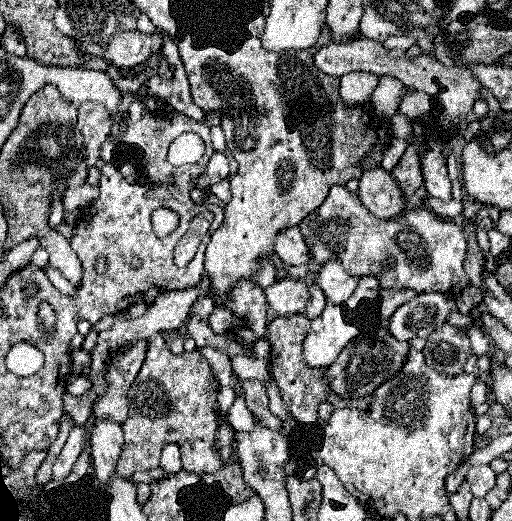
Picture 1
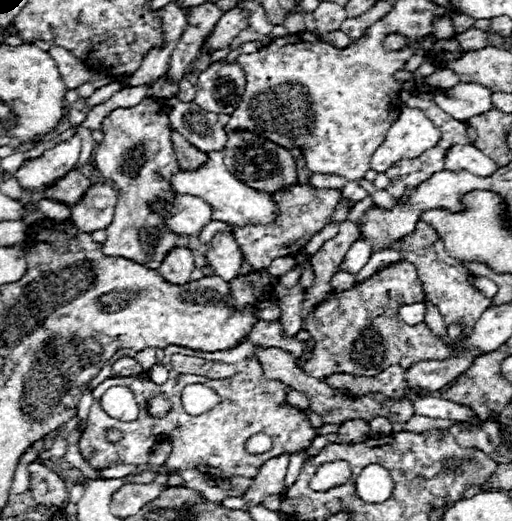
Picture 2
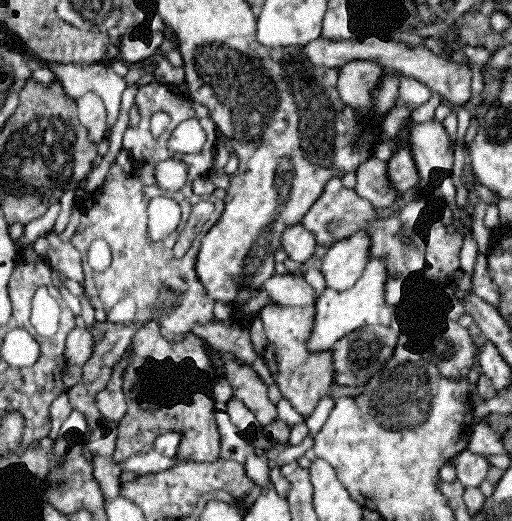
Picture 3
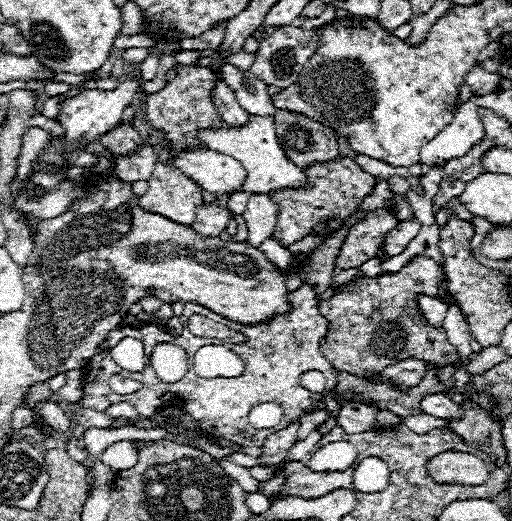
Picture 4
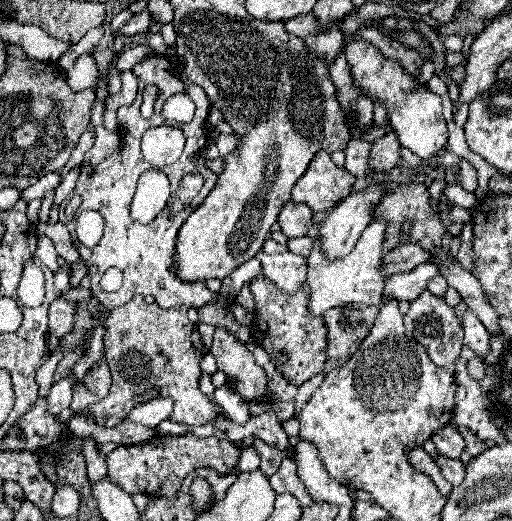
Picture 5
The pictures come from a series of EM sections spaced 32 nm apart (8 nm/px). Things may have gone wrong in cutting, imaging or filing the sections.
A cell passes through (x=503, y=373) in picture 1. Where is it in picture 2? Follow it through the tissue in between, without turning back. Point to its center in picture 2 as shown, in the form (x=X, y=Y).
(x=229, y=23)

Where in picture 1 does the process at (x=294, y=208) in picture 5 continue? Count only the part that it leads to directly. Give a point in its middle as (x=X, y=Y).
(x=289, y=246)

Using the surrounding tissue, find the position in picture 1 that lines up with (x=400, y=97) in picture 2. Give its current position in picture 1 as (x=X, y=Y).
(x=378, y=516)

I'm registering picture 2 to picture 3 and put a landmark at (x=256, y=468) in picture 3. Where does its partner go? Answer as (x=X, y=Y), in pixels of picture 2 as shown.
(x=402, y=221)

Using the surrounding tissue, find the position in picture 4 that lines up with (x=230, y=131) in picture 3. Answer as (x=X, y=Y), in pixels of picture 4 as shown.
(x=116, y=314)

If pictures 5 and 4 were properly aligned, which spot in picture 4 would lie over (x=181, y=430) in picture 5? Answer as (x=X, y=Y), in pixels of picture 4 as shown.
(x=441, y=279)

